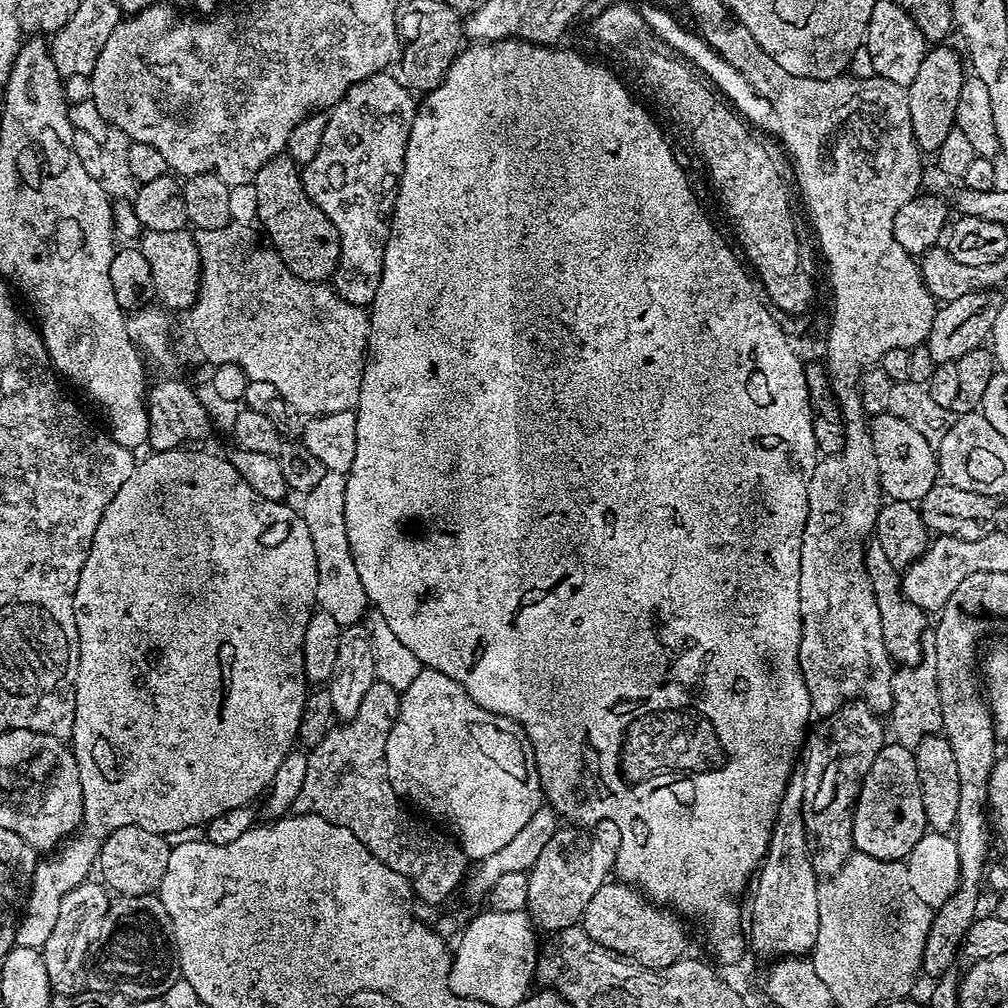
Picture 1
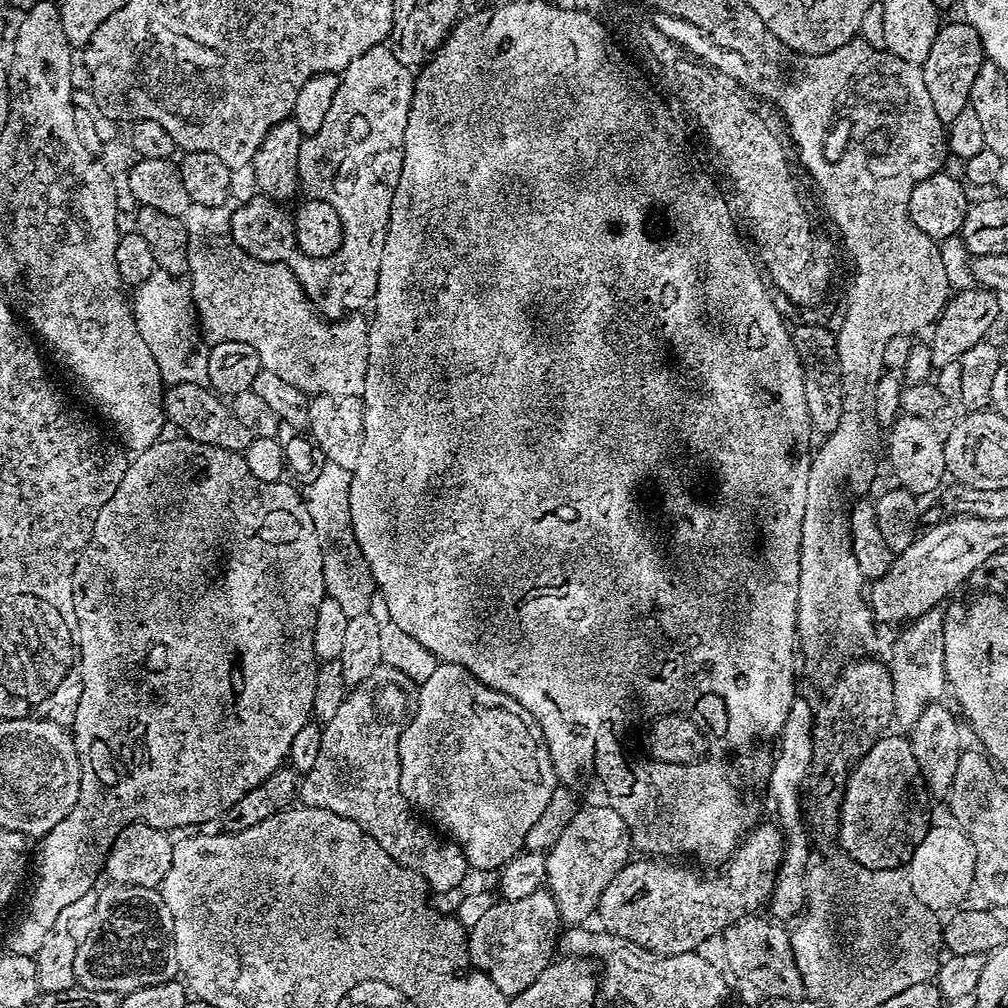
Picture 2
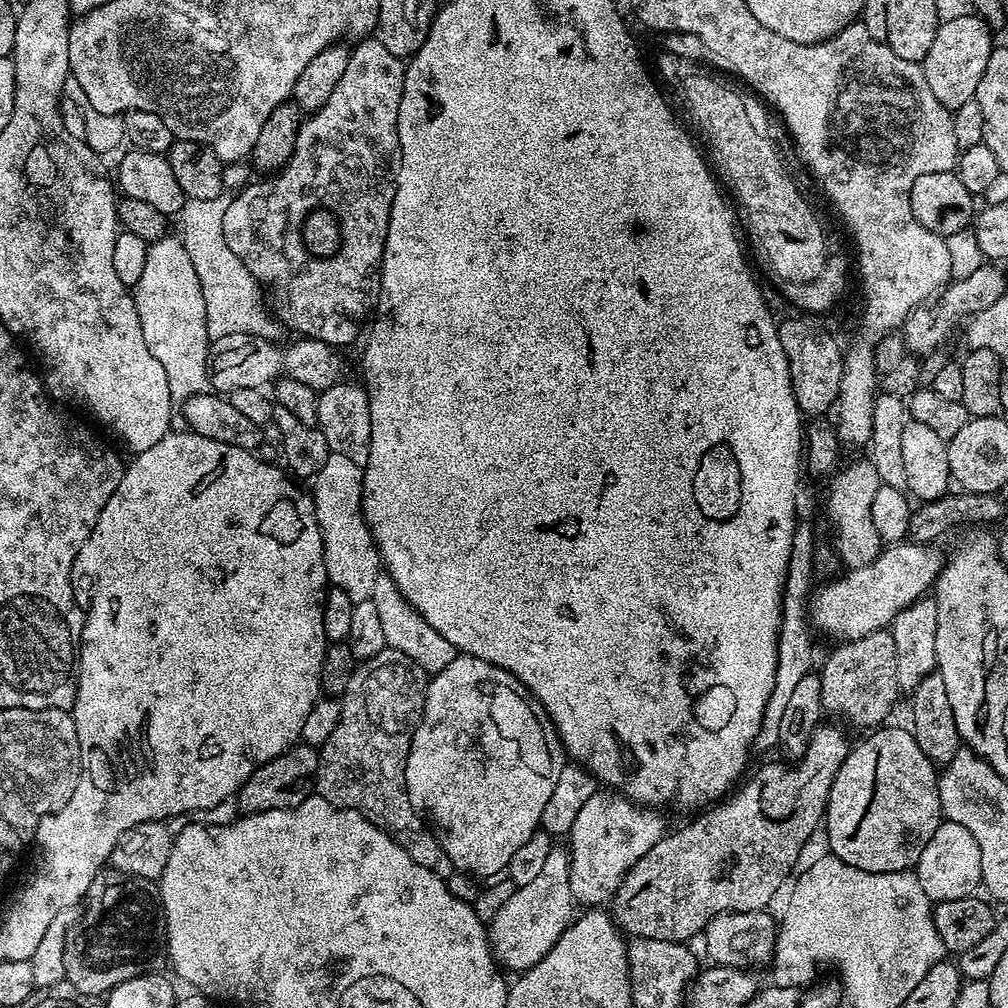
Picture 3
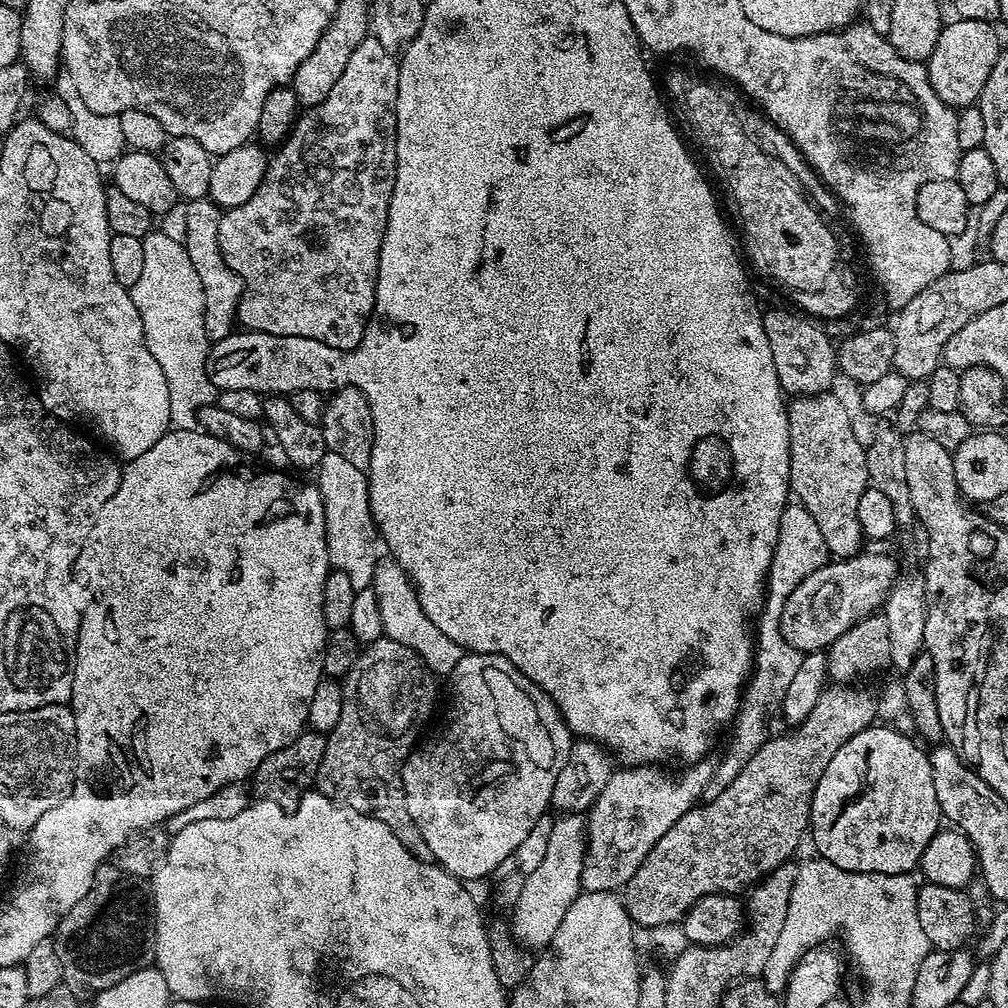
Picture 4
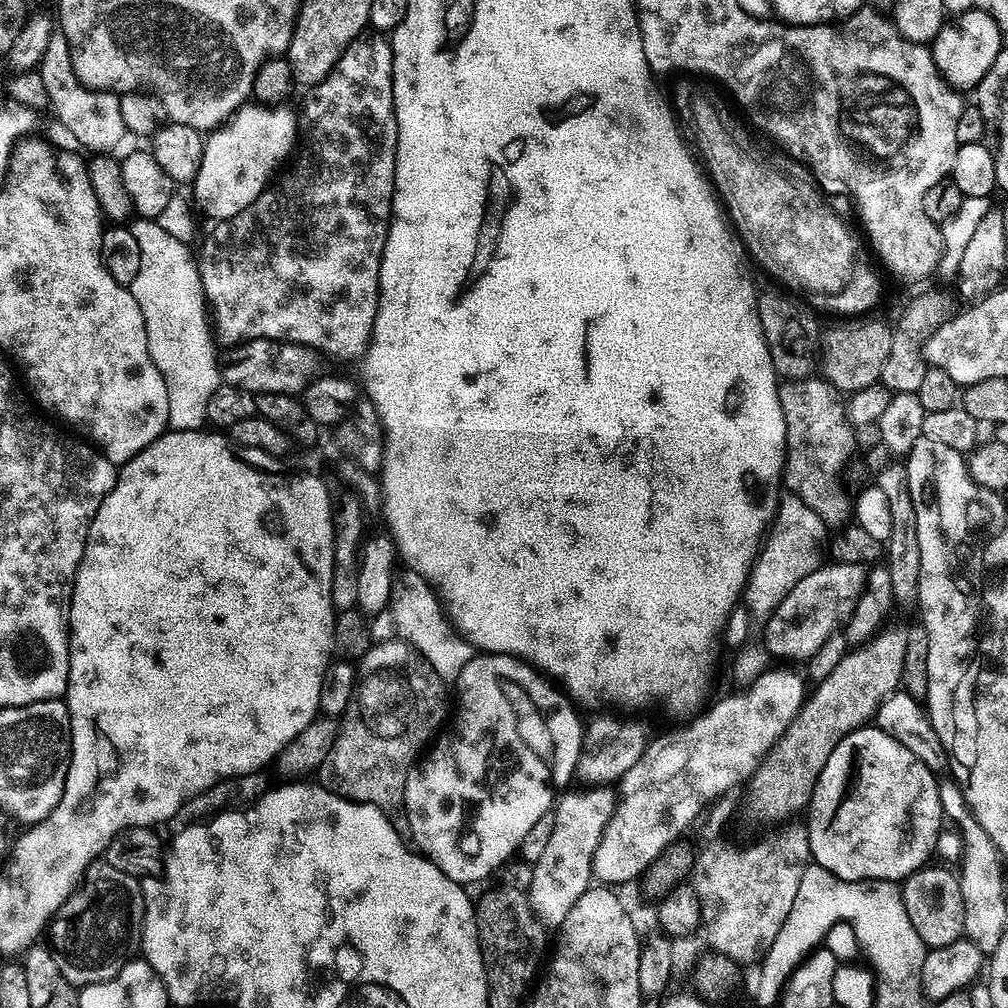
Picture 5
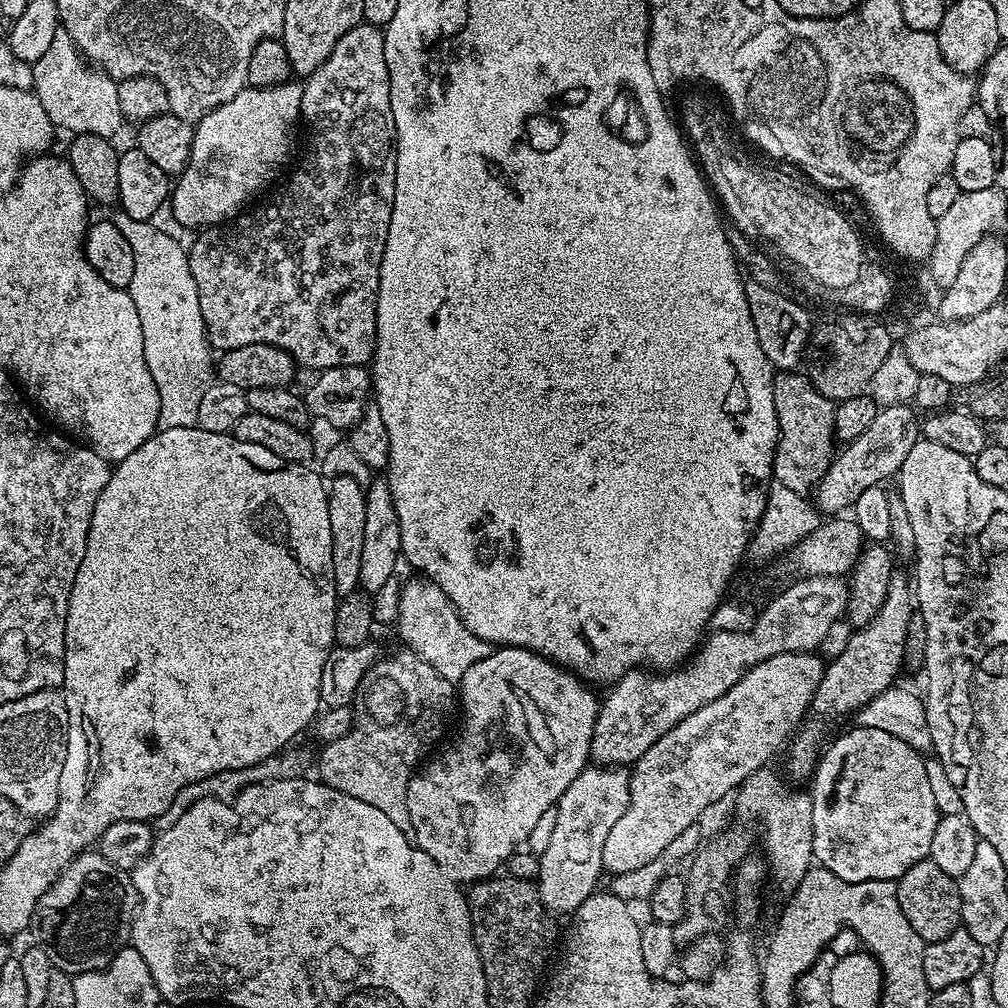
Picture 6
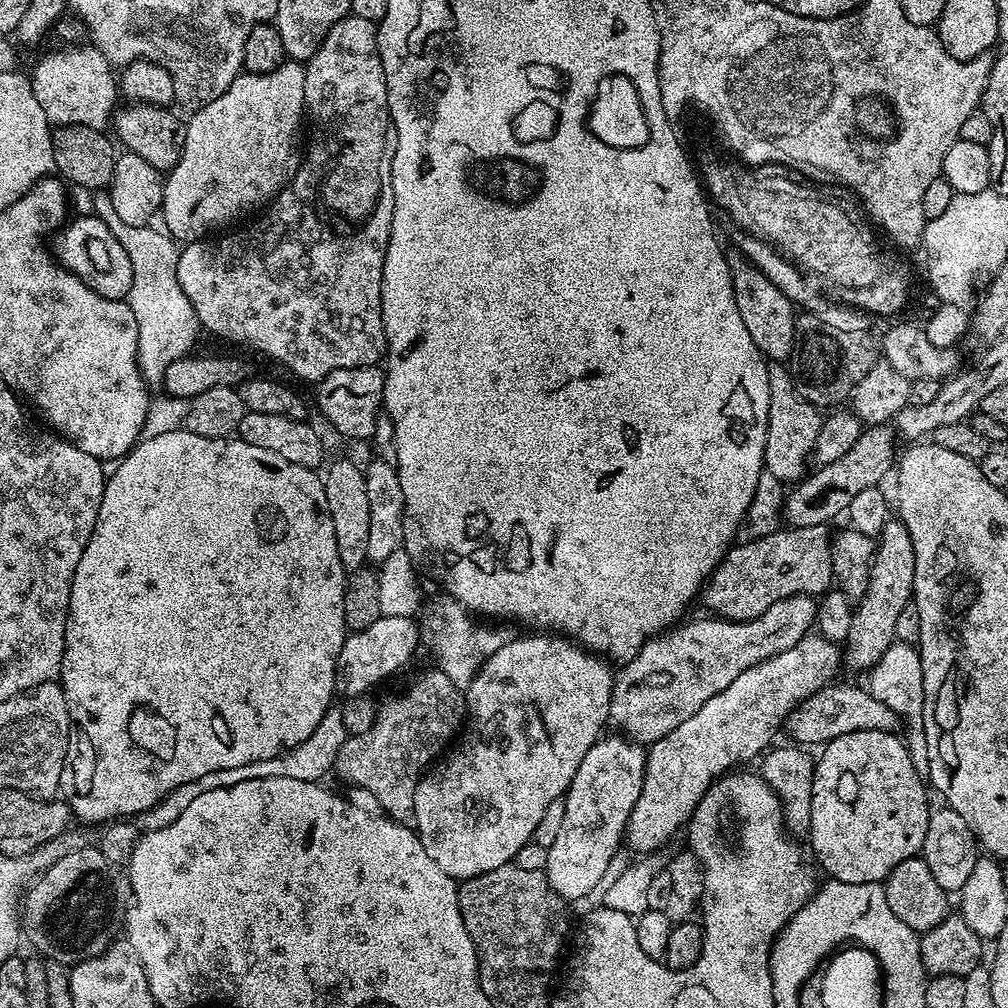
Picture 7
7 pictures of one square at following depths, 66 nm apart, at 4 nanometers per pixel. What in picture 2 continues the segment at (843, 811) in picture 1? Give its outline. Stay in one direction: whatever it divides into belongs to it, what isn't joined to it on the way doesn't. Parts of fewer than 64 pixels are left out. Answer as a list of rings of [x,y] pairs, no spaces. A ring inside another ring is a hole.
[[[856,660],[845,663],[843,672],[832,681],[827,689],[828,697],[815,705],[816,717],[812,723],[814,750],[812,751],[812,797],[806,800],[806,823],[811,835],[820,840],[836,840],[840,827],[840,803],[844,800],[844,788],[848,785],[848,776],[856,766],[856,761],[866,755],[875,746],[880,737],[889,731],[888,723],[893,723],[894,682],[887,663],[879,664],[876,660]]]

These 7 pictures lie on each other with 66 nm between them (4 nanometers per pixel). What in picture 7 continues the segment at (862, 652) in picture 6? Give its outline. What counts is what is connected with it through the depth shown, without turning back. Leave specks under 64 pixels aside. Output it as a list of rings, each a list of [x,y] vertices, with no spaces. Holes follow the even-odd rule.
[[[889,518],[882,526],[876,546],[876,558],[872,563],[870,582],[866,594],[854,608],[850,622],[850,634],[842,648],[842,660],[852,668],[871,670],[897,639],[895,627],[902,610],[913,599],[914,546],[910,530],[899,518]]]

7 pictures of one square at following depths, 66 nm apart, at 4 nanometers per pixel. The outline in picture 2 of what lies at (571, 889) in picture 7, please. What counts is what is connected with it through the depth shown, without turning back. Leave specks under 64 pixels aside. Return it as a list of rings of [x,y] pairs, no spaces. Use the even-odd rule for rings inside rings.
[[[547,890],[526,894],[526,898],[517,900],[501,899],[499,903],[489,903],[486,914],[482,914],[482,918],[478,918],[476,925],[467,933],[468,958],[475,971],[487,976],[498,990],[502,990],[504,996],[511,998],[526,990],[526,986],[530,986],[530,982],[534,982],[534,978],[538,978],[538,974],[542,974],[542,970],[553,963],[552,951],[557,951],[558,929],[562,921],[556,903]]]

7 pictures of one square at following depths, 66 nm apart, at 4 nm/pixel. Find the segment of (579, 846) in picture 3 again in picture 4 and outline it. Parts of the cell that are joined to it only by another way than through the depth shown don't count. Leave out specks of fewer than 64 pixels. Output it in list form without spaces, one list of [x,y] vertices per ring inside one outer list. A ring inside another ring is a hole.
[[[696,762],[685,767],[681,776],[667,776],[656,766],[624,766],[613,771],[602,794],[586,816],[586,847],[580,887],[585,892],[616,892],[623,889],[642,866],[646,854],[686,814],[697,807],[712,776],[713,765]]]

